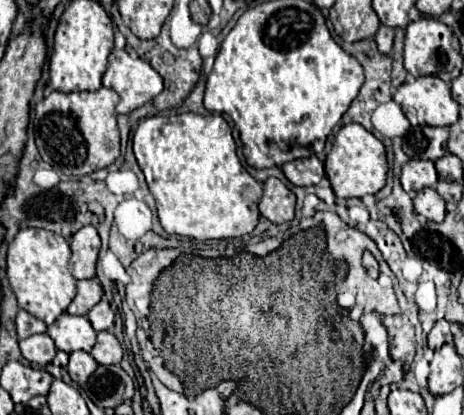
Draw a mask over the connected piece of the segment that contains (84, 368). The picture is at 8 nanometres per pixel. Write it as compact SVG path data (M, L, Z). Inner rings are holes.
M78 350L78 352L72 352L70 354L70 362L68 362L68 372L70 372L70 378L74 382L78 382L80 386L86 384L86 380L90 378L90 374L98 368L96 360L84 352L84 350Z

